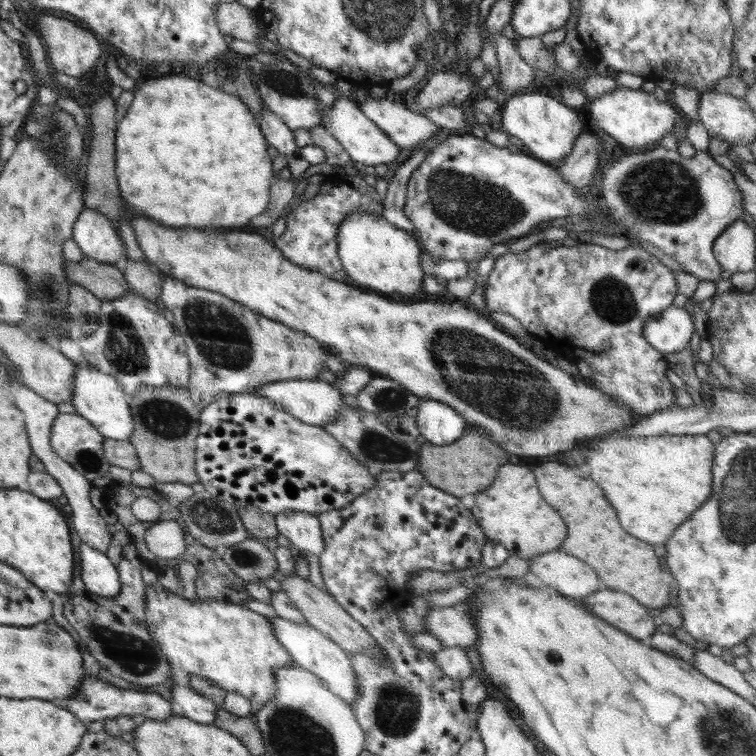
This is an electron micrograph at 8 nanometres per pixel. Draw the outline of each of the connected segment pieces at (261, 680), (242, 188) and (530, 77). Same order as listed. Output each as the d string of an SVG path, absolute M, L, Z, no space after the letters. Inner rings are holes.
M157 582L155 585L147 588L147 602L145 610L146 625L150 627L149 632L151 633L153 640L157 640L159 643L161 651L166 654L166 657L168 657L168 663L170 663L170 666L173 668L180 668L180 670L184 670L190 674L209 678L215 685L220 686L220 688L224 688L224 690L227 690L228 692L241 694L248 700L254 699L254 702L256 702L258 706L262 706L266 702L275 698L274 694L276 694L276 689L274 689L274 676L276 676L276 670L280 670L280 668L284 668L284 666L292 666L292 664L295 664L294 659L292 659L292 655L290 655L290 653L288 653L282 647L282 644L276 639L272 621L270 621L267 617L253 612L248 607L244 607L242 605L232 605L221 601L199 602L196 600L195 602L189 602L185 599L179 598L177 595L171 594L169 590L164 589Z
M166 76L156 80L146 80L133 90L133 94L134 102L128 114L124 116L124 120L120 122L120 128L117 128L116 176L118 176L122 196L126 198L126 202L130 202L136 208L136 212L146 214L166 226L190 226L190 228L217 230L218 228L240 228L266 208L270 200L270 180L274 176L272 156L268 154L268 141L263 136L259 123L242 100L186 76Z
M501 33L496 43L496 55L499 64L499 80L494 83L490 92L491 97L508 98L518 89L534 83L534 68L528 66L520 53L516 51L511 35Z

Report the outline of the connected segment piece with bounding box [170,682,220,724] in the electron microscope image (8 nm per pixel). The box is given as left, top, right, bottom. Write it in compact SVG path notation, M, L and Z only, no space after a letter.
M174 682L170 692L172 701L180 706L183 716L204 724L213 724L215 719L217 719L220 706L192 690L188 682L186 684Z

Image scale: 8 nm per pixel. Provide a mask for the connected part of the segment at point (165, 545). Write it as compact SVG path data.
M157 520L154 526L146 530L144 543L146 548L160 558L178 558L186 550L184 532L180 525L172 520Z

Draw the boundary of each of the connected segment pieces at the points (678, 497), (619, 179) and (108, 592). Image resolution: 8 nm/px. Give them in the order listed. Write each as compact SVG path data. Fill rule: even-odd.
M706 435L606 438L592 448L578 447L575 450L578 454L572 451L562 460L566 460L568 467L578 464L576 460L584 460L592 468L590 478L602 486L610 504L618 510L622 528L644 542L666 544L670 534L712 494L715 444Z
M661 143L648 152L629 153L612 160L603 171L601 168L599 170L602 173L599 196L612 221L621 230L628 231L630 238L644 239L654 244L696 278L714 282L720 279L723 268L714 257L714 242L743 214L742 193L732 174L717 164L710 152L698 151L693 158L688 159Z
M82 542L80 558L81 580L86 589L98 597L115 598L121 589L119 572L106 553L96 551L92 546Z

